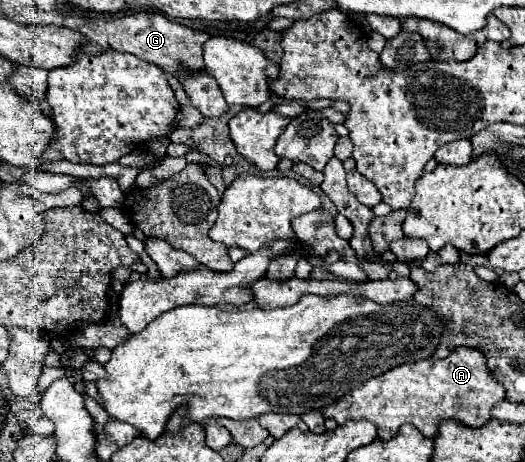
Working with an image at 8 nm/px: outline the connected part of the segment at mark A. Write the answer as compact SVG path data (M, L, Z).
M459 347L445 359L425 359L399 365L359 387L323 409L325 419L333 417L339 425L353 419L367 419L379 425L379 439L397 435L403 423L413 423L427 437L439 433L439 423L453 419L467 427L483 427L491 419L495 403L505 399L505 387L491 375L487 359L479 349Z

